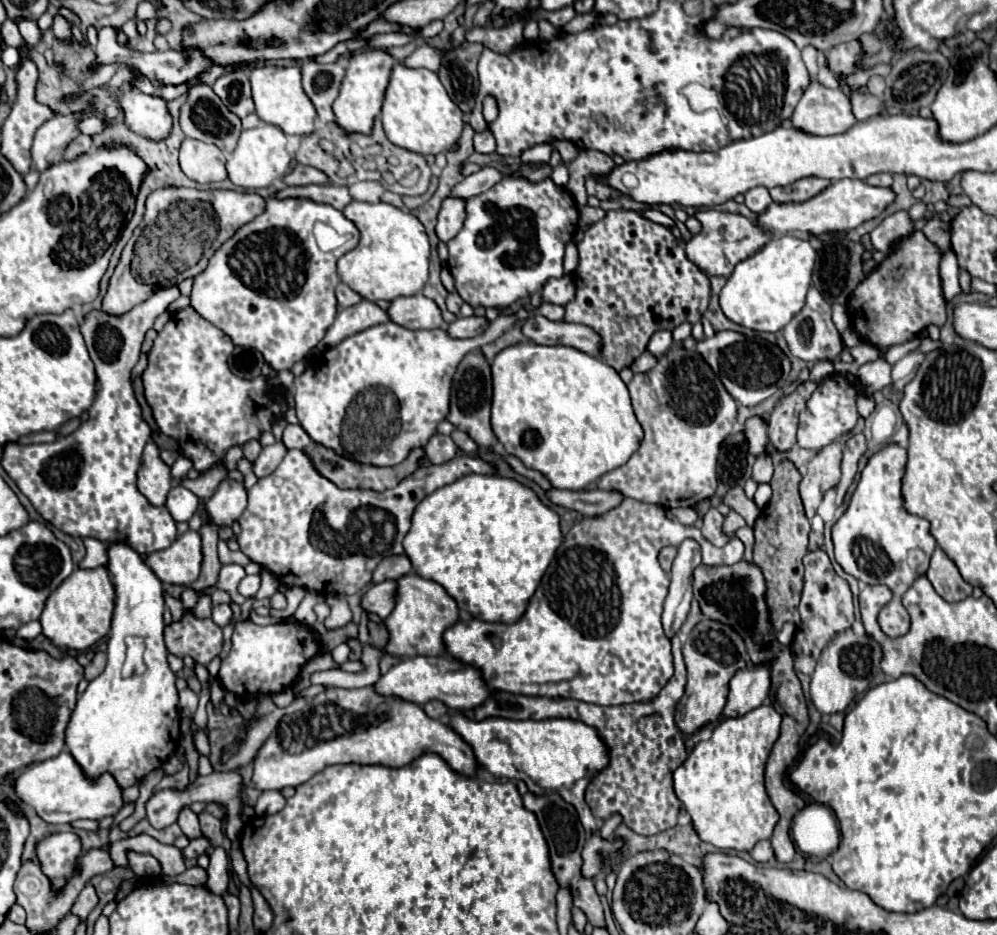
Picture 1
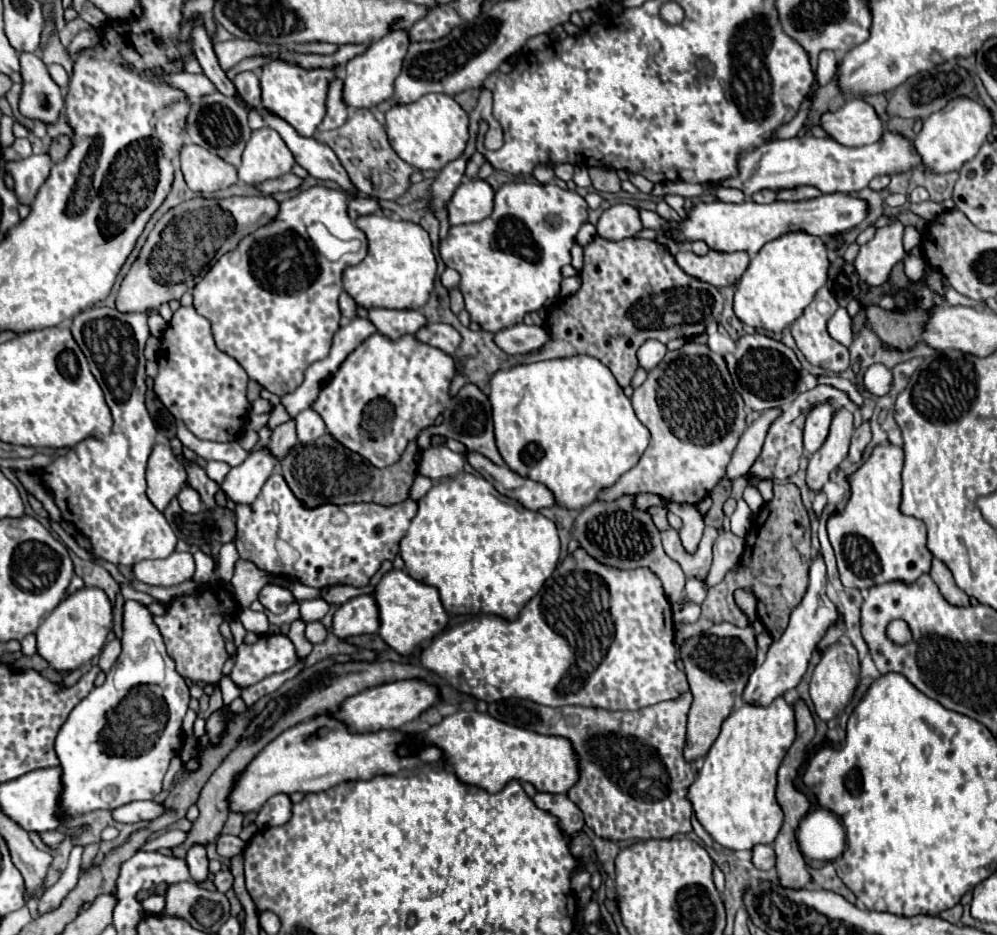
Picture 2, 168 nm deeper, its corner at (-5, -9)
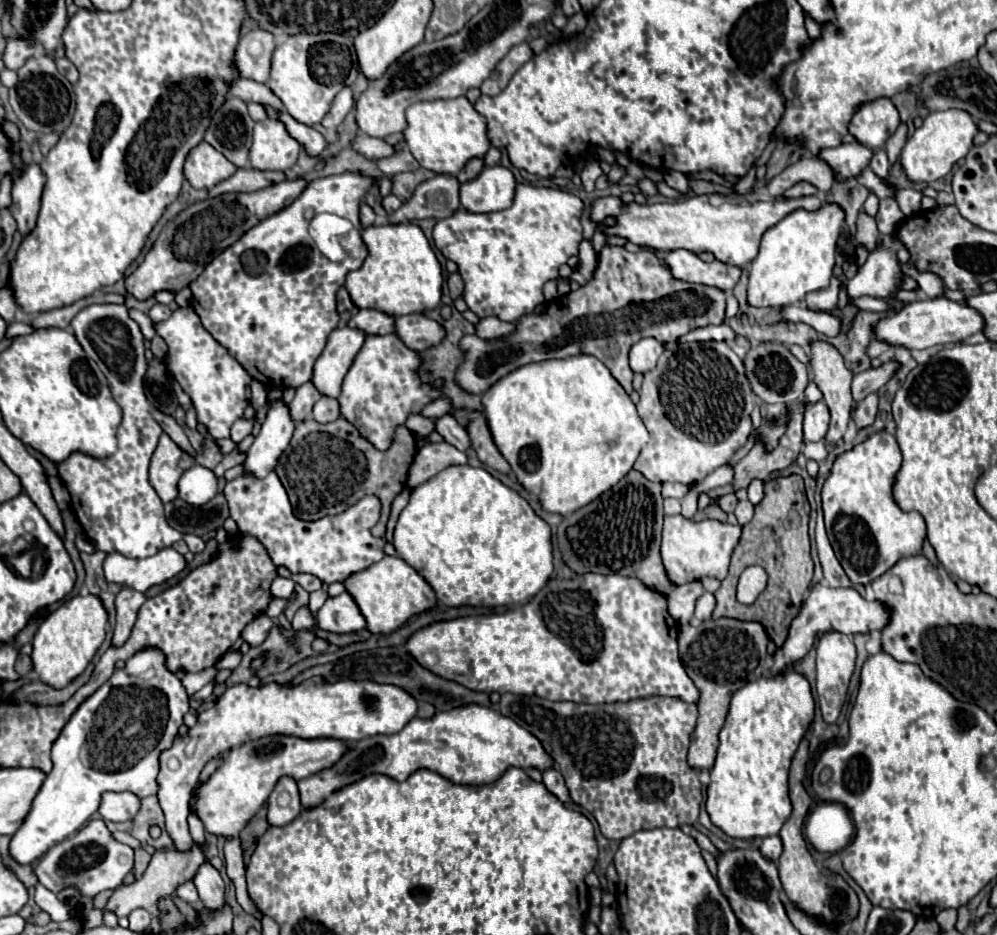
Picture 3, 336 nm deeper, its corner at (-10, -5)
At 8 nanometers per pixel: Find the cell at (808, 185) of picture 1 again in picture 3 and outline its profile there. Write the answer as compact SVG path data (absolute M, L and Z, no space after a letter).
M802 181L784 191L784 197L804 197L804 195L816 195L816 187Z

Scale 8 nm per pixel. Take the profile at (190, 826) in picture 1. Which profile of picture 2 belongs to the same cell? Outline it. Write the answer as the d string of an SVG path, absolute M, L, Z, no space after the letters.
M195 843L191 845L191 849L187 851L187 865L189 865L189 871L191 871L191 877L193 881L205 881L207 875L209 875L209 869L207 869L207 853L205 853L205 847L201 843Z

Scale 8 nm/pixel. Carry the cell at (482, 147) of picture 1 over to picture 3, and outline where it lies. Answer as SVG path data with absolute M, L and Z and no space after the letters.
M472 159L472 161L468 161L468 165L456 175L456 179L458 179L460 183L472 181L474 177L478 177L478 173L482 171L482 167L484 167L484 161L482 161L482 159Z

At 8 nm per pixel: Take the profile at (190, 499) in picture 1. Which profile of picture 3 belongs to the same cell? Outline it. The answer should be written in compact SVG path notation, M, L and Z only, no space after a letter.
M192 465L186 469L178 481L178 493L188 505L204 505L218 491L218 479L212 469L202 465Z

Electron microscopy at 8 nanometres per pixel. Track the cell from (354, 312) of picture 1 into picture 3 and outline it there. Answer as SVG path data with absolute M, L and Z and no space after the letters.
M334 329L328 335L326 347L316 359L314 365L314 385L320 389L322 395L328 397L338 397L342 379L348 373L356 353L360 351L364 343L364 333L356 333L356 329Z

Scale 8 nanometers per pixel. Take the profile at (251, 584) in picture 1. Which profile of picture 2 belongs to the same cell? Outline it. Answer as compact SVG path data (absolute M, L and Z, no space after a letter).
M265 585L259 591L259 597L257 599L271 613L283 613L287 609L287 605L295 601L295 597L291 595L291 591L285 589L285 587L279 587L279 585Z

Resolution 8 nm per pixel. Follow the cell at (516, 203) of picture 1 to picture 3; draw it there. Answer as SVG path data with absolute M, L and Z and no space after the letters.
M520 183L516 187L516 197L510 209L498 213L470 213L466 209L456 209L446 219L440 219L434 225L432 237L436 247L446 259L452 259L458 265L458 273L464 279L464 301L472 313L478 317L498 317L500 321L516 321L524 313L532 313L538 303L544 301L542 287L548 279L558 277L558 267L566 263L572 255L578 255L578 245L582 241L582 201L562 189L534 187Z

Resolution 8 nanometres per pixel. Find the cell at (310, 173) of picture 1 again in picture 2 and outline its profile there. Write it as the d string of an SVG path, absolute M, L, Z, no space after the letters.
M287 173L283 177L277 177L275 181L265 181L263 185L257 185L263 193L273 195L273 193L287 193L293 189L299 189L303 185L303 179L297 177L295 173Z

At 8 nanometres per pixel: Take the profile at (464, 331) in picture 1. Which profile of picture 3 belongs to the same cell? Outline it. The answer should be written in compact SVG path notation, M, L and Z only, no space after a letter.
M420 313L396 317L394 333L412 351L422 351L426 347L432 347L436 345L436 341L440 341L440 337L444 337L444 329L440 329L436 321Z

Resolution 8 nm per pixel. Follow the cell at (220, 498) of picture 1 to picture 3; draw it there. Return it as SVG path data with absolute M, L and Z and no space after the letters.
M282 399L266 401L266 417L262 421L260 433L248 449L244 471L252 473L254 477L266 477L270 471L274 471L280 453L292 439L294 427L296 423Z

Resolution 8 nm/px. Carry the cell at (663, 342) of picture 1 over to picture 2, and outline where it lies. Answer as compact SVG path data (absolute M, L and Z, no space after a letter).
M645 341L639 349L639 365L645 369L645 371L651 371L655 365L659 365L659 361L665 357L667 353L667 345L663 345L661 341Z

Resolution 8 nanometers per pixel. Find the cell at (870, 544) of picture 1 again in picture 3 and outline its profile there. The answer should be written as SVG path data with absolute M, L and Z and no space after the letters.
M886 431L840 453L822 485L822 511L830 545L852 583L870 585L900 557L922 551L926 523L920 513L902 511L892 497L892 477L900 469L900 447Z

